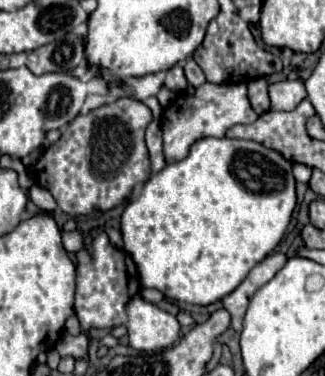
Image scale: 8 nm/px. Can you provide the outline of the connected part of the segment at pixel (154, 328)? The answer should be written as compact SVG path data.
M136 296L128 304L128 338L136 350L162 350L176 342L180 322L174 314Z

